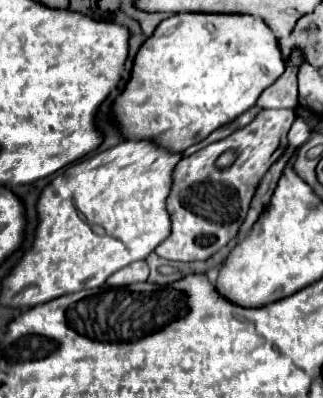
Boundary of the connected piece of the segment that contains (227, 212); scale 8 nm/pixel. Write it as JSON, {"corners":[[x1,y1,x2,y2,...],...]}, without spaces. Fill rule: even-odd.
{"corners":[[265,110,245,128,183,158,175,168,173,192,167,200,173,216,171,236,163,240,155,252,167,260,207,260,233,240,247,216,259,180,275,162,271,160,273,154,277,150,285,152,287,148,291,120,293,118,287,118,287,110],[227,150,233,150,237,158,229,168,219,168,217,158]]}

